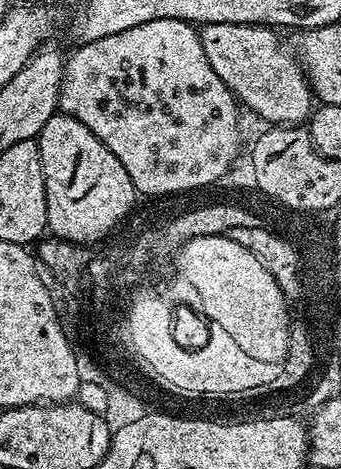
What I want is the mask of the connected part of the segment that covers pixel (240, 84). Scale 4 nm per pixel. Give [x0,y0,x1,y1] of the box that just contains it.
[199,24,314,126]

